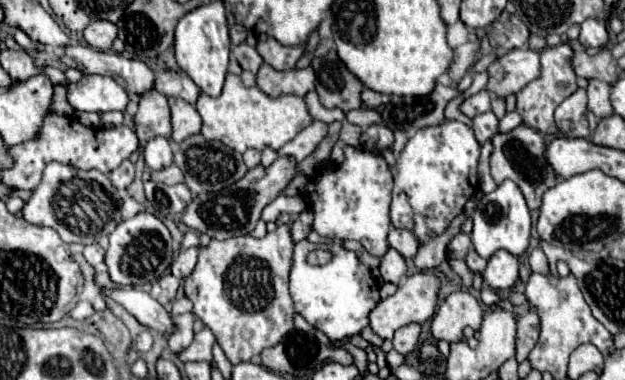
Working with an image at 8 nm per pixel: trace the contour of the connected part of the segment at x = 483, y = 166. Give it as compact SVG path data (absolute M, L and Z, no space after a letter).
M488 141L484 145L482 145L480 158L478 162L480 190L484 194L488 194L497 188L497 185L494 182L490 173L489 159L490 159L492 150L493 150L493 146L491 144L491 141Z

